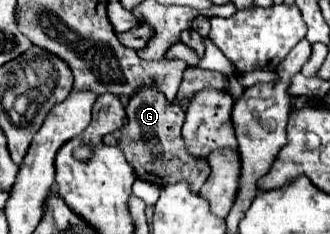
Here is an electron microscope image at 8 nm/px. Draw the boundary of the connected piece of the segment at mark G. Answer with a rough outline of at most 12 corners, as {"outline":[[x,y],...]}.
{"outline":[[155,87],[129,97],[129,123],[103,137],[139,179],[199,191],[207,159],[185,151],[183,107]]}

